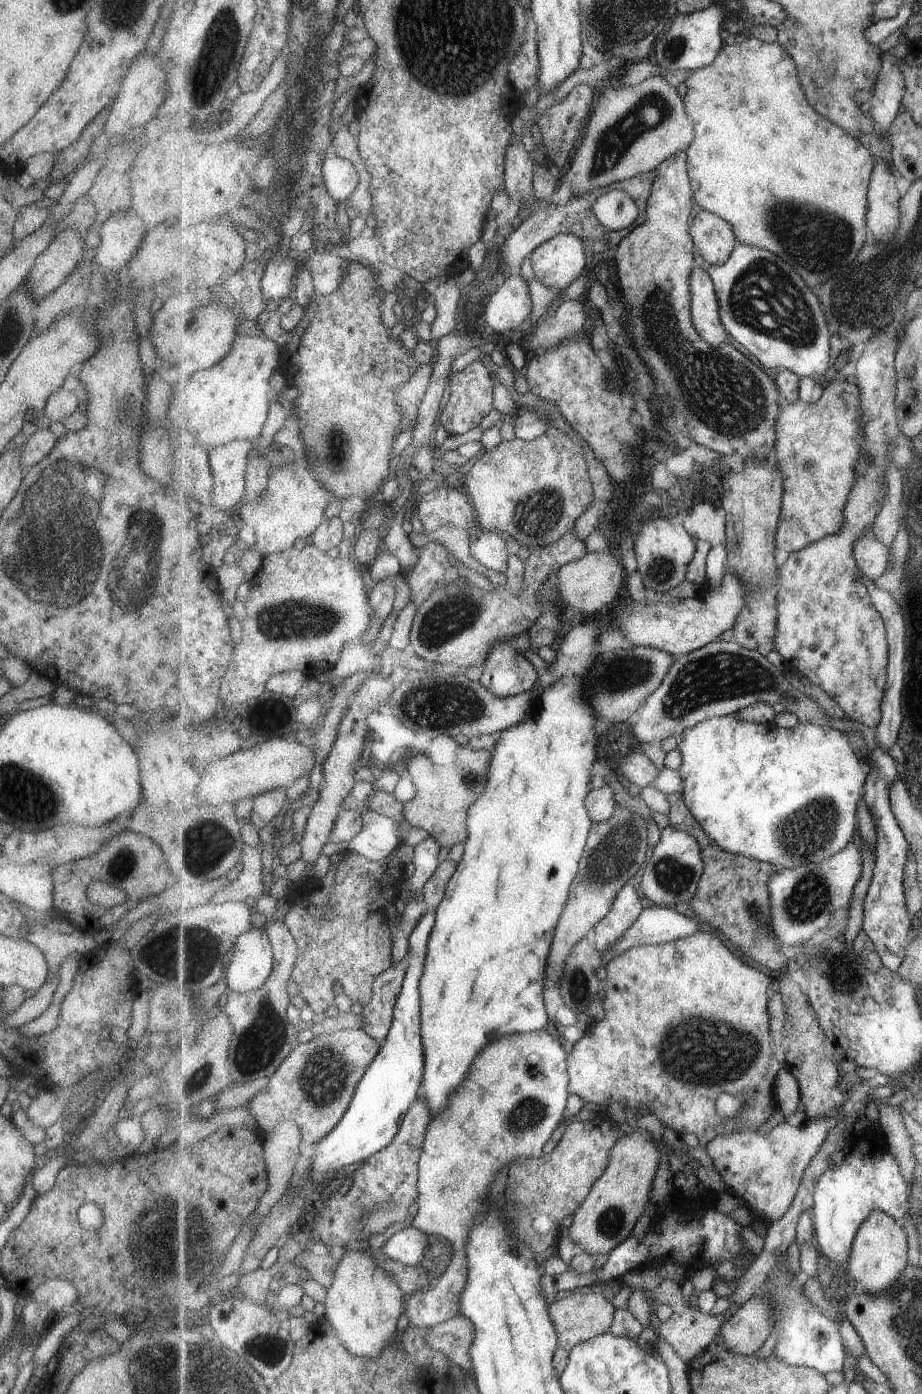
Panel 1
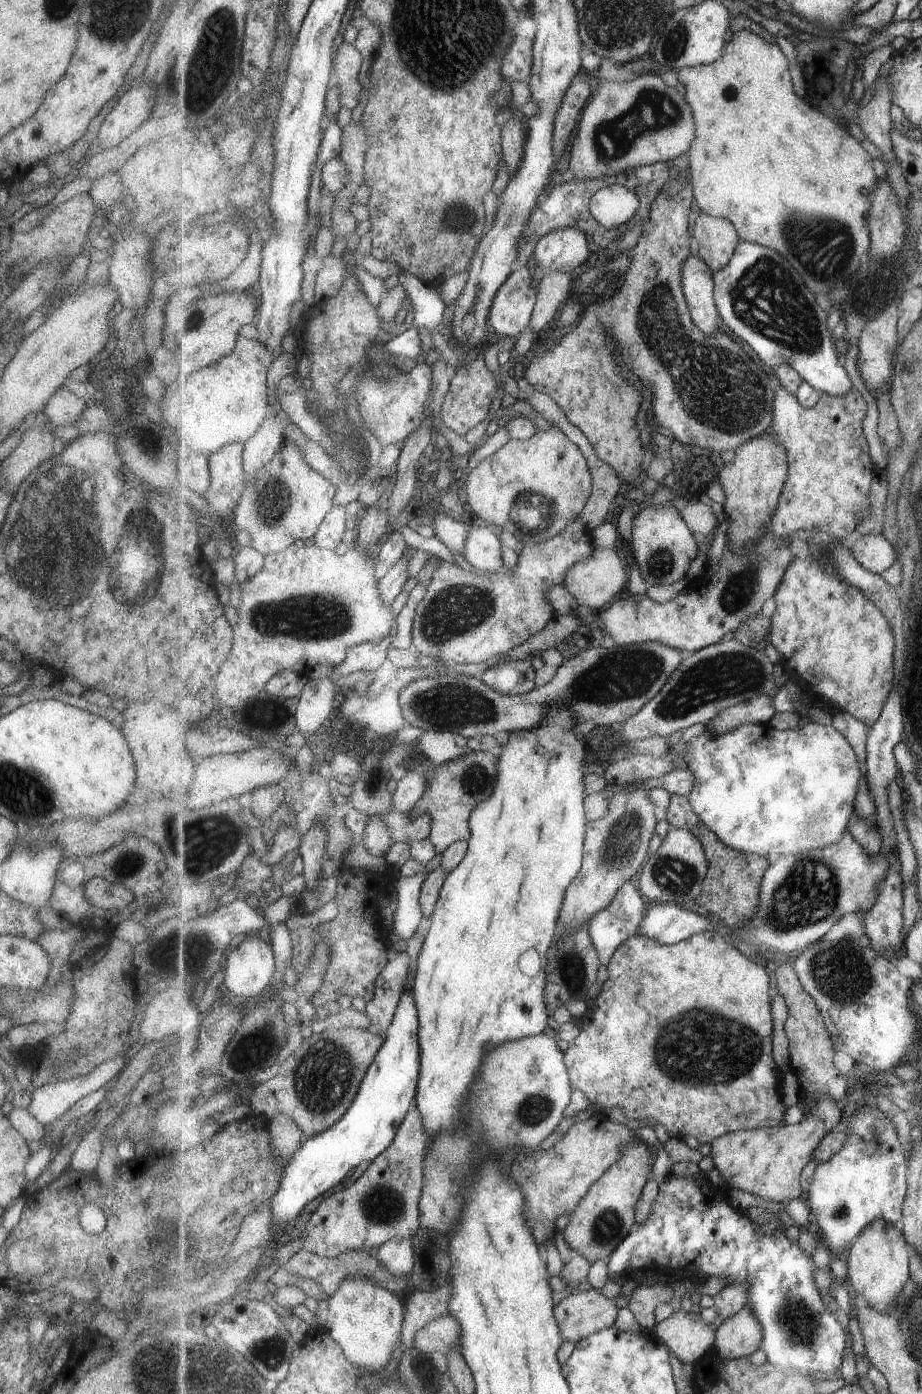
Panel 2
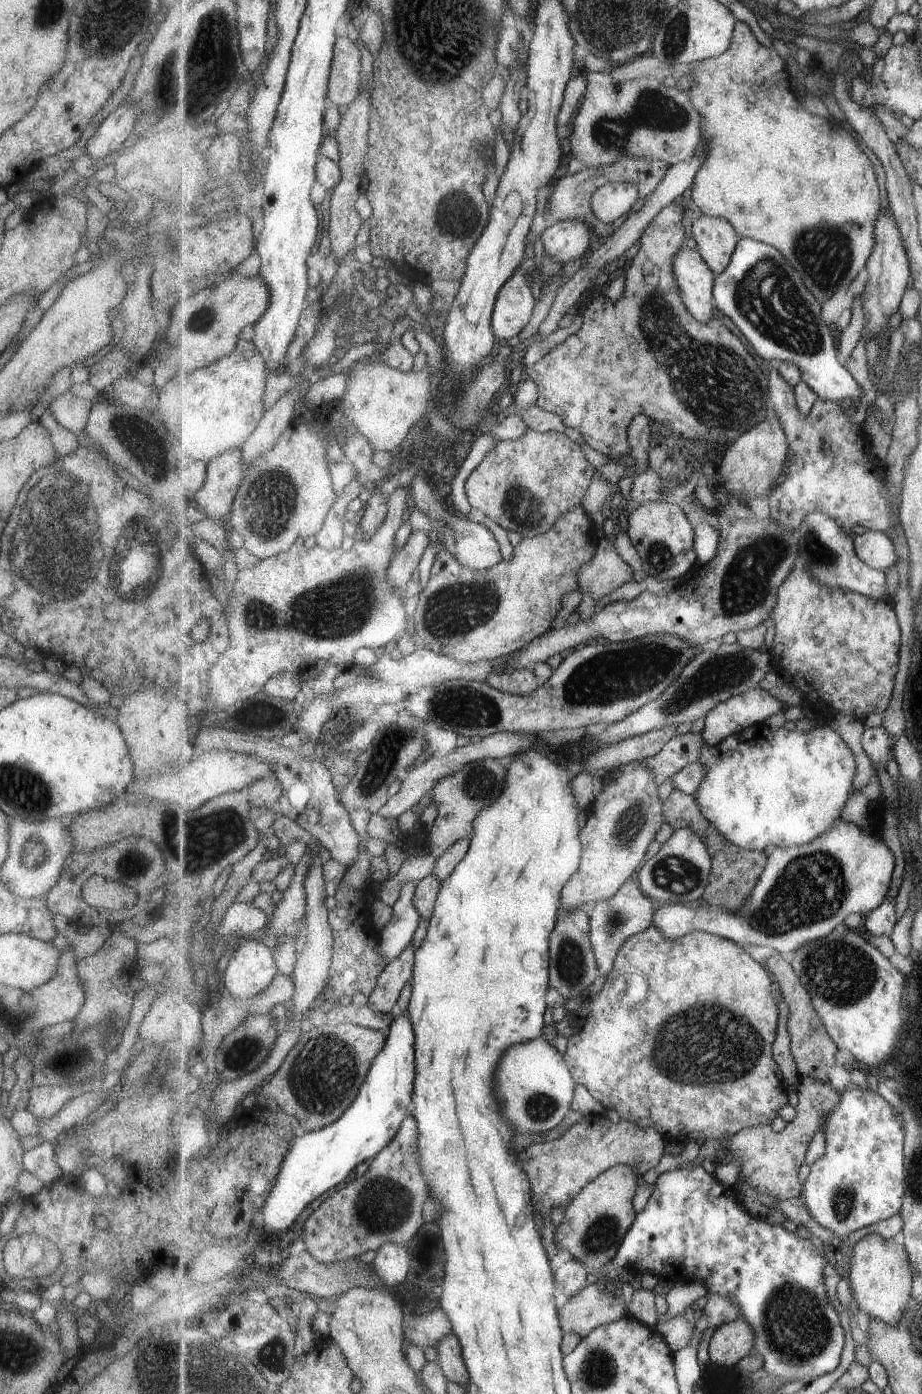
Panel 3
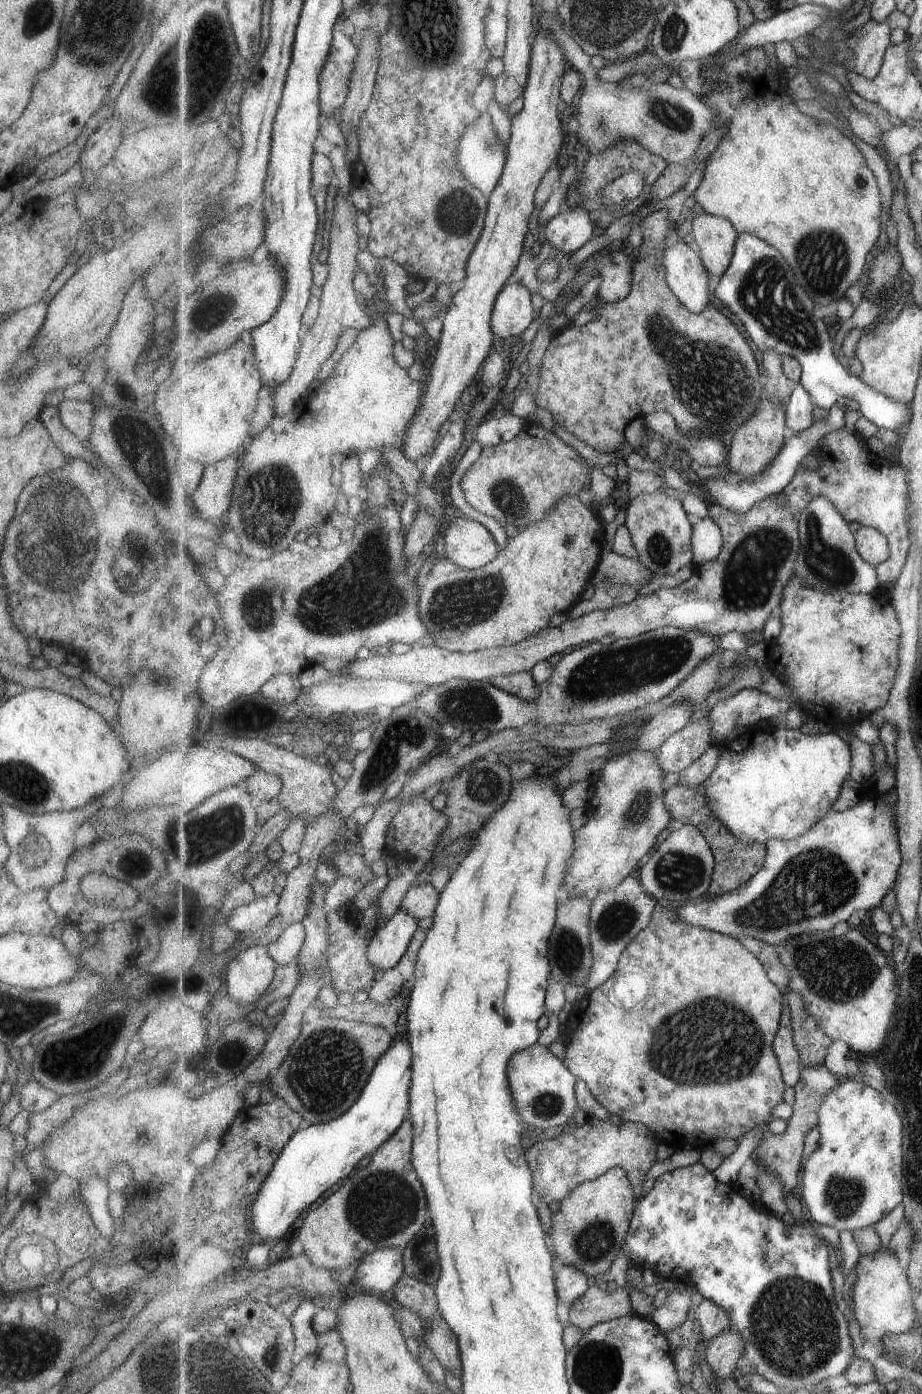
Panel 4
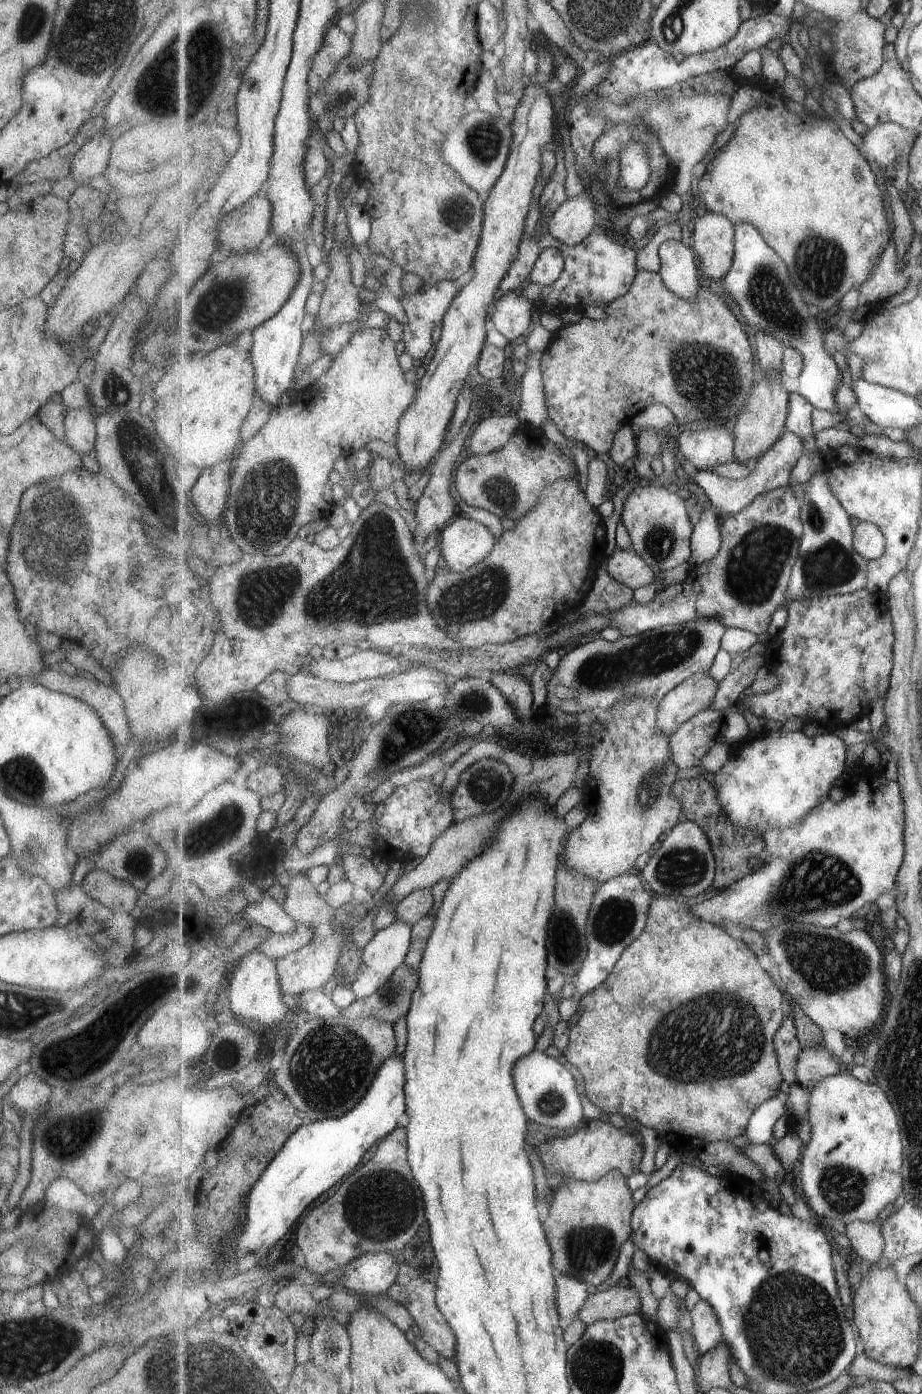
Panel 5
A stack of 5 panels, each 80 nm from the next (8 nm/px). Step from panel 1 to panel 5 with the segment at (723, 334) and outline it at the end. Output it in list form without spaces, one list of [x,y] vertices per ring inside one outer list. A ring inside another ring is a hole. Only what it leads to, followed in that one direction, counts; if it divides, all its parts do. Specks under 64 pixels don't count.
[[[686,238],[678,241],[669,239],[661,243],[659,247],[659,258],[661,260],[660,273],[664,278],[665,284],[680,297],[691,301],[700,291],[701,282],[699,282],[699,267],[697,266],[697,257],[695,252],[689,248]]]

